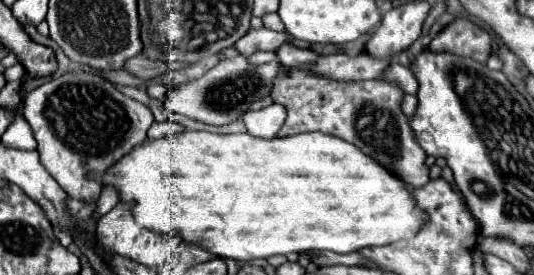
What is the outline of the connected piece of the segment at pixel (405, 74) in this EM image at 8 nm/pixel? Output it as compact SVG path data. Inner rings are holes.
M393 62L383 76L389 78L389 80L395 80L405 90L405 94L417 94L417 90L419 90L415 86L415 74L409 68L405 68L405 66L397 64L397 62Z

